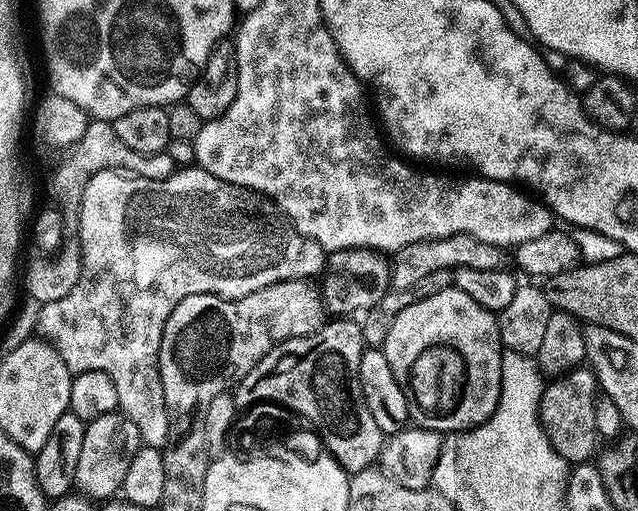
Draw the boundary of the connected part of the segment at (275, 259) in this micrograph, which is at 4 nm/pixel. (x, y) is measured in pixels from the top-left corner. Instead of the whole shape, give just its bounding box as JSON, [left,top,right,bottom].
[34,166,326,449]

